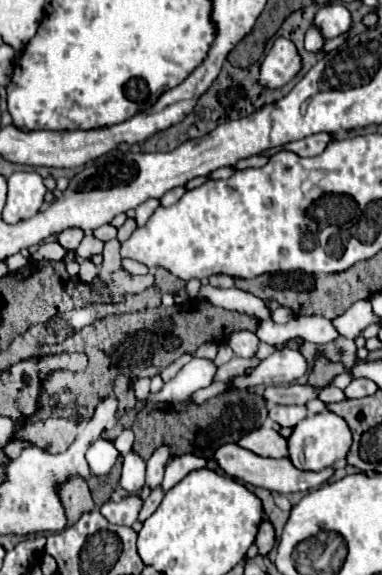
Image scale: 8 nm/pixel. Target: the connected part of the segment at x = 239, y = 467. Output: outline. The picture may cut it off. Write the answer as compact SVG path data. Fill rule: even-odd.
M222 444L212 454L212 458L218 462L218 468L224 474L228 474L232 478L238 478L242 482L260 486L260 488L268 488L268 490L282 492L282 494L300 492L300 490L314 490L314 488L322 486L324 482L328 482L330 476L334 474L332 468L324 468L320 472L304 472L304 470L294 468L294 464L288 458L262 458L262 456L256 456L254 452L250 452L246 448L240 448L238 444Z

